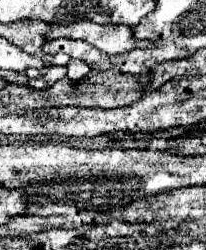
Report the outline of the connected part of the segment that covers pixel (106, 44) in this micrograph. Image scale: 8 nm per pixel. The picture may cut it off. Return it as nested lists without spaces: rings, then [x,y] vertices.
[[[79,20],[67,26],[59,24],[49,24],[51,30],[47,34],[47,40],[55,38],[75,38],[75,40],[85,40],[99,48],[105,54],[121,54],[133,48],[147,48],[151,42],[135,40],[131,38],[131,28],[123,24],[95,24],[91,20]]]

